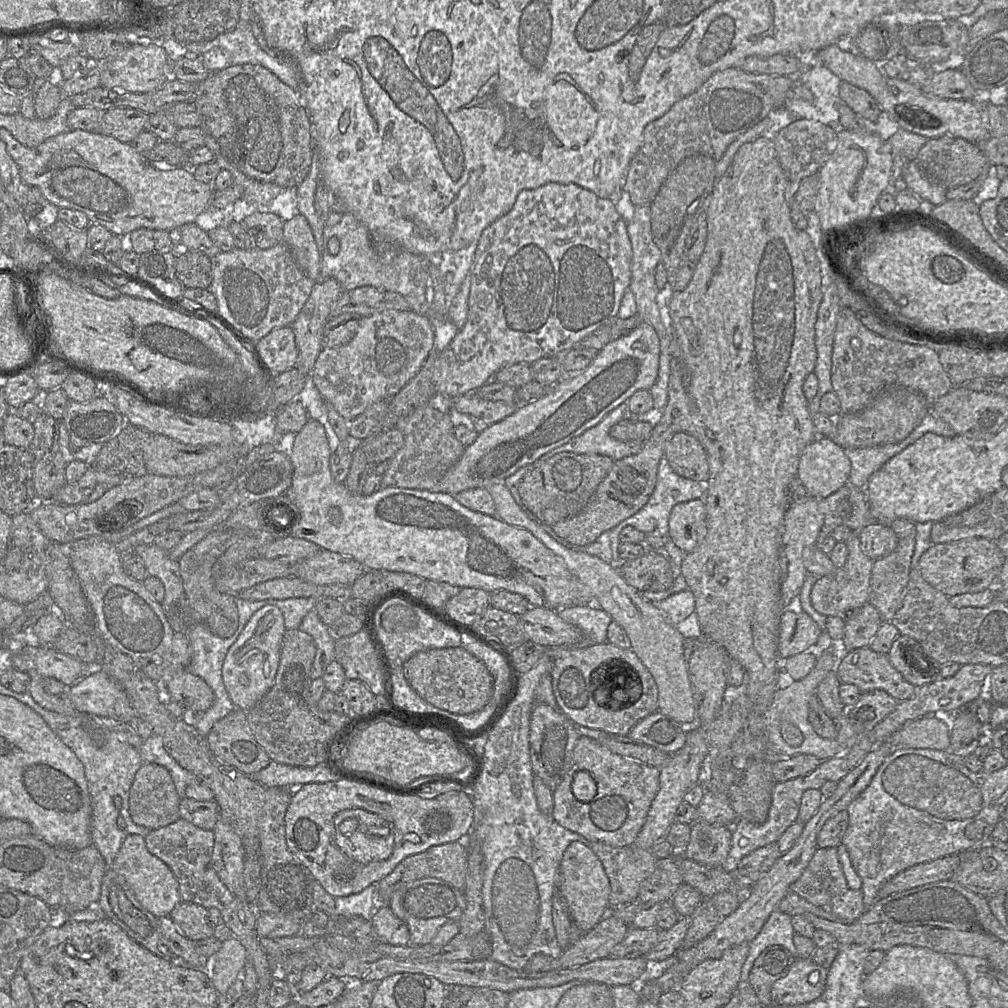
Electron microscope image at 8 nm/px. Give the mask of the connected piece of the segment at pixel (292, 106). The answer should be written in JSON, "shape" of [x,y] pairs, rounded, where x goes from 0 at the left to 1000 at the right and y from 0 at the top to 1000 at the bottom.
{"shape":[[[237,63],[211,71],[207,74],[207,76],[195,84],[194,96],[191,102],[200,115],[200,128],[202,131],[208,133],[216,141],[221,156],[243,175],[258,181],[271,182],[280,188],[285,188],[290,186],[295,187],[308,171],[310,163],[311,139],[310,125],[308,123],[305,110],[299,105],[299,99],[296,91],[281,82],[275,75],[263,66],[252,63]]]}

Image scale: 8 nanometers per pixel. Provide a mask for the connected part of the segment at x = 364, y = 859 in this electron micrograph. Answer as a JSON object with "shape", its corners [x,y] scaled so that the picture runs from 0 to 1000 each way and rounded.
{"shape":[[[352,803],[335,806],[331,811],[332,836],[345,850],[359,857],[385,852],[391,841],[391,828],[387,822],[384,829],[363,828],[355,823],[348,828],[337,825],[338,816],[346,810],[352,809]]]}

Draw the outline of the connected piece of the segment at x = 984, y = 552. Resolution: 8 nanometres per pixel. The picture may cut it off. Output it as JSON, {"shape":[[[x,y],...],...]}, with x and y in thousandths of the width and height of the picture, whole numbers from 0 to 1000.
{"shape":[[[963,533],[925,540],[913,553],[911,566],[920,578],[938,591],[944,592],[986,582],[995,559],[996,551],[987,537]]]}

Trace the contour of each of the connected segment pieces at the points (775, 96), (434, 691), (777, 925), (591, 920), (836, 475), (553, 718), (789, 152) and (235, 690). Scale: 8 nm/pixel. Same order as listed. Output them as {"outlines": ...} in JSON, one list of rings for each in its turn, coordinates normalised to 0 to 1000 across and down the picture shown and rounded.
{"outlines":[[[[731,66],[706,73],[688,92],[639,127],[637,143],[624,163],[618,185],[628,203],[644,203],[664,173],[680,157],[694,153],[712,160],[731,136],[765,110],[777,106],[787,82],[787,76],[743,72]]],[[[459,642],[416,646],[400,660],[401,672],[413,688],[428,699],[454,709],[479,703],[489,690],[489,672],[478,656]]],[[[772,903],[767,904],[754,925],[743,936],[743,944],[735,961],[734,972],[742,974],[749,952],[764,938],[777,938],[791,951],[792,947],[787,935],[787,928],[785,909]]],[[[567,835],[560,844],[554,862],[554,885],[559,890],[566,911],[577,925],[585,924],[597,911],[603,909],[605,877],[598,858],[589,845],[576,835]]],[[[812,433],[797,446],[791,473],[802,491],[813,496],[841,480],[844,458],[823,434]]],[[[533,698],[529,702],[525,724],[528,765],[548,786],[566,761],[568,743],[574,731],[571,719],[556,703],[542,698]]],[[[792,118],[776,127],[768,136],[770,154],[784,182],[793,182],[799,176],[811,174],[828,148],[830,131],[810,119]]],[[[265,599],[249,611],[233,638],[227,643],[221,657],[220,673],[234,703],[248,704],[271,681],[283,626],[279,605],[273,600]]]]}

